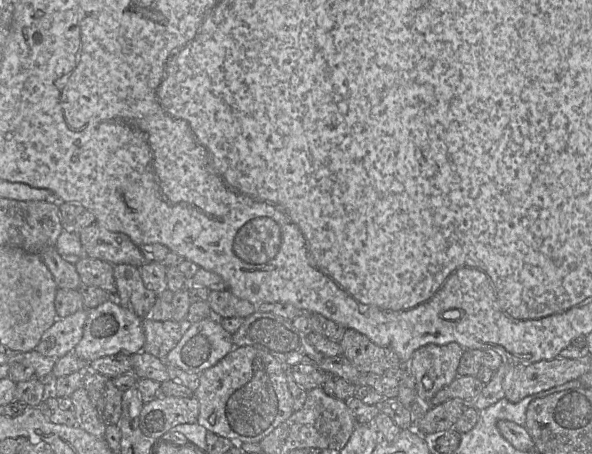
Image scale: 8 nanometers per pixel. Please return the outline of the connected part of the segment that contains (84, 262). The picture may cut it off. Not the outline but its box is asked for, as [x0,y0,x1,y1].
[74,255,116,298]

